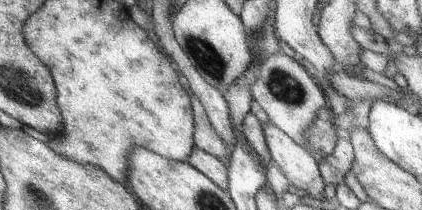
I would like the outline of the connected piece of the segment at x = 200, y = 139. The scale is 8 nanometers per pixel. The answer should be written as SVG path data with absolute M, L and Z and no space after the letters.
M190 94L190 98L195 120L195 147L219 159L231 156L233 148L230 148L230 146L218 136L218 132L212 128L212 123L208 118L208 114L206 114L204 105L193 94Z

